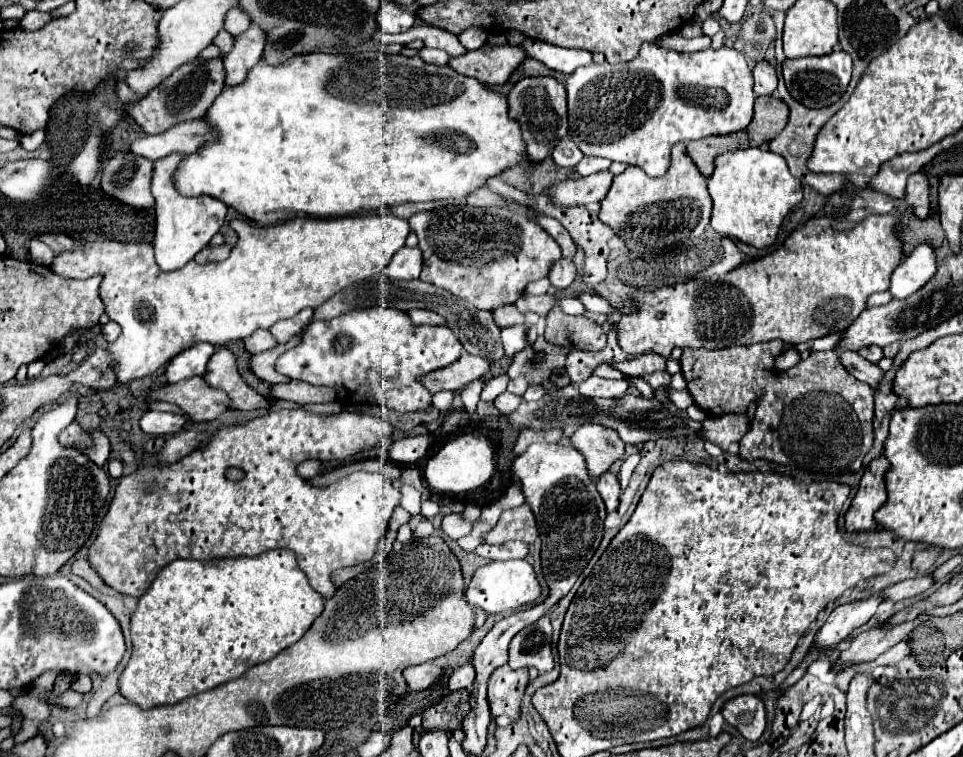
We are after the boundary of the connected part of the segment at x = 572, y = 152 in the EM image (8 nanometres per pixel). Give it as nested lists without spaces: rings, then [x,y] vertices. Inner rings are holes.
[[[565,136],[565,138],[555,146],[555,150],[553,150],[551,156],[553,156],[553,160],[555,160],[557,166],[575,168],[577,162],[583,158],[583,152],[575,146],[575,142],[573,142],[569,136]]]

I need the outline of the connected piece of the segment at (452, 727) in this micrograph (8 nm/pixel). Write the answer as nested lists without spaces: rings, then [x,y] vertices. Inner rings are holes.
[[[457,690],[449,696],[445,696],[443,702],[427,708],[421,714],[423,716],[423,730],[427,730],[427,732],[435,732],[435,730],[455,732],[455,730],[461,730],[463,720],[469,712],[469,696],[471,696],[471,692]]]

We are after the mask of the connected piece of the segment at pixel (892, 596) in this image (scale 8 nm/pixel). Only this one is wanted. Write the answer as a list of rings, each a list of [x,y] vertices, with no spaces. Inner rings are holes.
[[[917,576],[917,578],[903,580],[903,582],[897,582],[897,584],[893,584],[893,586],[883,588],[879,596],[881,596],[883,600],[889,600],[889,602],[899,602],[899,600],[905,600],[905,598],[919,596],[919,594],[927,592],[931,586],[933,586],[931,576]]]

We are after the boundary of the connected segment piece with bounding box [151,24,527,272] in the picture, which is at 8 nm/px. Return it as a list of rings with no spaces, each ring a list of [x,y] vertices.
[[[251,24],[245,34],[235,38],[233,50],[223,58],[225,84],[227,86],[215,98],[213,106],[207,112],[207,118],[205,118],[211,124],[211,128],[215,128],[219,132],[219,140],[199,148],[195,154],[185,156],[185,154],[173,152],[171,156],[165,156],[163,160],[155,162],[153,180],[151,180],[151,192],[155,198],[155,216],[157,216],[153,246],[155,246],[155,260],[157,260],[159,268],[165,272],[183,268],[189,260],[193,260],[193,256],[199,250],[203,250],[211,242],[211,238],[219,232],[221,224],[225,222],[227,206],[235,208],[239,214],[243,214],[245,218],[253,220],[259,226],[273,226],[273,224],[287,222],[287,220],[299,218],[299,216],[337,218],[337,216],[355,214],[359,210],[397,206],[397,204],[405,204],[405,202],[429,202],[429,200],[443,200],[443,198],[457,198],[459,200],[459,198],[465,198],[471,192],[483,188],[489,178],[499,176],[503,170],[507,170],[507,168],[511,168],[511,166],[515,166],[527,158],[527,144],[521,136],[521,128],[515,120],[509,118],[507,96],[497,92],[497,90],[489,90],[487,86],[483,86],[475,78],[467,78],[467,76],[455,72],[451,66],[433,66],[433,64],[419,60],[417,56],[407,58],[401,54],[383,54],[383,52],[359,52],[359,54],[347,54],[347,56],[343,56],[343,54],[303,54],[303,56],[295,56],[291,62],[287,62],[283,66],[269,66],[269,64],[265,64],[265,60],[261,60],[263,38],[265,38],[263,30],[257,24]]]

